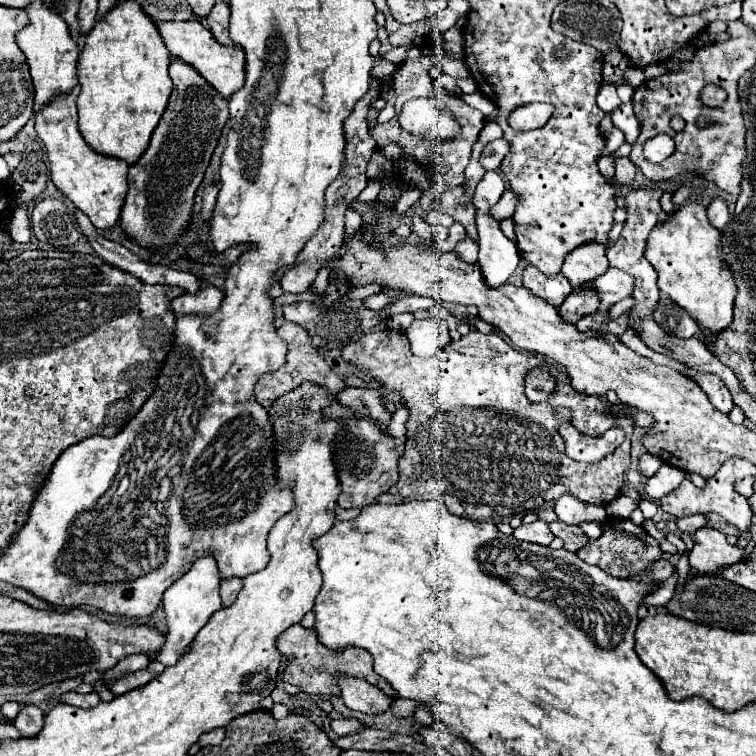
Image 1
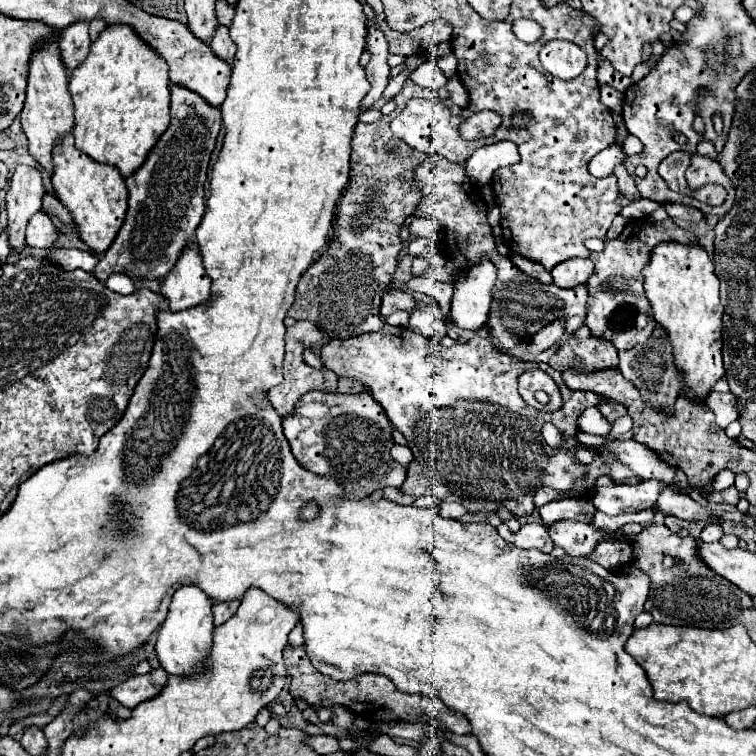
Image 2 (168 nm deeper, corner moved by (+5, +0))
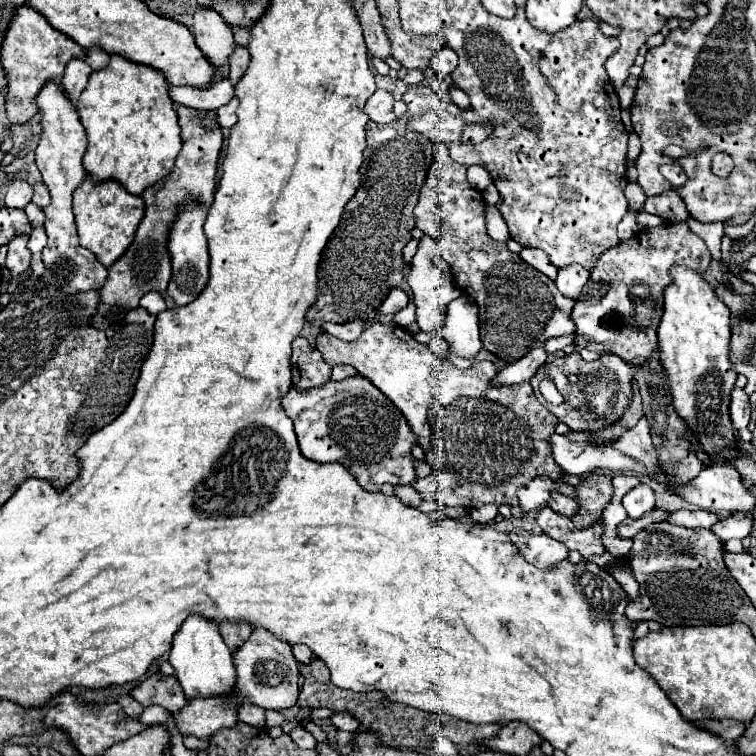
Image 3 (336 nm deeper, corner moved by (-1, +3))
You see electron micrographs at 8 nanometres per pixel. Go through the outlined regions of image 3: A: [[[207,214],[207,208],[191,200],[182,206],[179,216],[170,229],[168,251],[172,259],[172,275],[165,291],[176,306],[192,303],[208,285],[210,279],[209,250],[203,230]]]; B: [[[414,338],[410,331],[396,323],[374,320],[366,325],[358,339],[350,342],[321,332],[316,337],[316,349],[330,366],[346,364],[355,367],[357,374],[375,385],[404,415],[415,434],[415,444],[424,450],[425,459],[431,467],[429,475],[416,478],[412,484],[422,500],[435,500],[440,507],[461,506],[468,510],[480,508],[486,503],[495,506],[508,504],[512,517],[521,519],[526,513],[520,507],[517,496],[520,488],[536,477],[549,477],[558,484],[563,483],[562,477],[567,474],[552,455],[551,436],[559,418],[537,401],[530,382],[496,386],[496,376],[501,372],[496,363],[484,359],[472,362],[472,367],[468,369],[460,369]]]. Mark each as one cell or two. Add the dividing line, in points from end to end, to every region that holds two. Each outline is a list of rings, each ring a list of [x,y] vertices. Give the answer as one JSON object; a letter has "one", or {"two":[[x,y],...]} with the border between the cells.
{"A":"one","B":"one"}

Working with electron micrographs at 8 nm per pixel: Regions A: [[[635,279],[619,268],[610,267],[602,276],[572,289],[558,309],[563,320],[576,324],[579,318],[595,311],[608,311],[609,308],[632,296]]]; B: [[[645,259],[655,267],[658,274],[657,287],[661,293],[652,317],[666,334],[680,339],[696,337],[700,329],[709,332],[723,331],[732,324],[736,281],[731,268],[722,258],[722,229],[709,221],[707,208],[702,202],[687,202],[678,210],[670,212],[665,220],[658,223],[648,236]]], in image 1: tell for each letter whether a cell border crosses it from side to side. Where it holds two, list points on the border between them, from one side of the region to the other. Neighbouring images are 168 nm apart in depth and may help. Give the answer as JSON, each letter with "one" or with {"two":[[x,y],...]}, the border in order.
{"A":{"two":[[587,283],[598,293],[598,310]]},"B":{"two":[[661,295],[665,294],[682,307],[700,328]]}}

